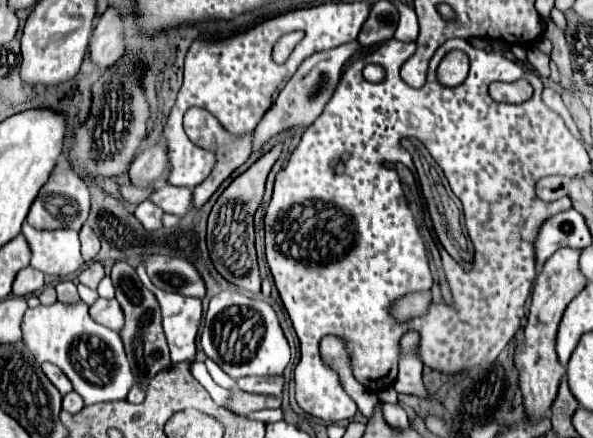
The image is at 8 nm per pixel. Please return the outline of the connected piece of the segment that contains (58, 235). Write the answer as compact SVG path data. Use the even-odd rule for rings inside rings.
M24 224L22 236L32 252L30 266L44 274L68 276L84 264L80 256L78 232L74 230L36 230L30 224Z

